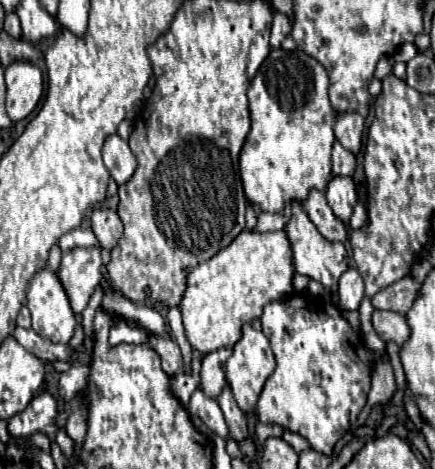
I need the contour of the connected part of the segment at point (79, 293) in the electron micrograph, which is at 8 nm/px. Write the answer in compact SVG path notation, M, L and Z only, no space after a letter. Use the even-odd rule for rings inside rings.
M71 248L61 256L59 280L63 280L63 288L67 298L71 300L71 310L81 314L89 302L93 288L101 280L101 258L99 248Z

